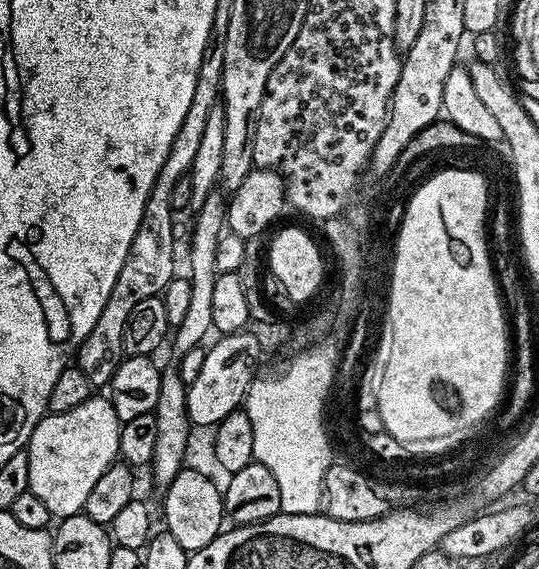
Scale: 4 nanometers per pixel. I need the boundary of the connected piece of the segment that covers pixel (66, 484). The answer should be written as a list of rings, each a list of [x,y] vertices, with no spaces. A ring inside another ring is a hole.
[[[91,396],[80,404],[80,408],[72,408],[72,412],[60,412],[59,414],[47,413],[45,418],[36,424],[28,443],[26,455],[28,456],[28,480],[30,491],[48,507],[48,512],[55,519],[61,520],[73,514],[83,513],[88,492],[96,488],[96,480],[104,476],[104,472],[119,457],[118,441],[122,431],[114,405],[109,397]]]

